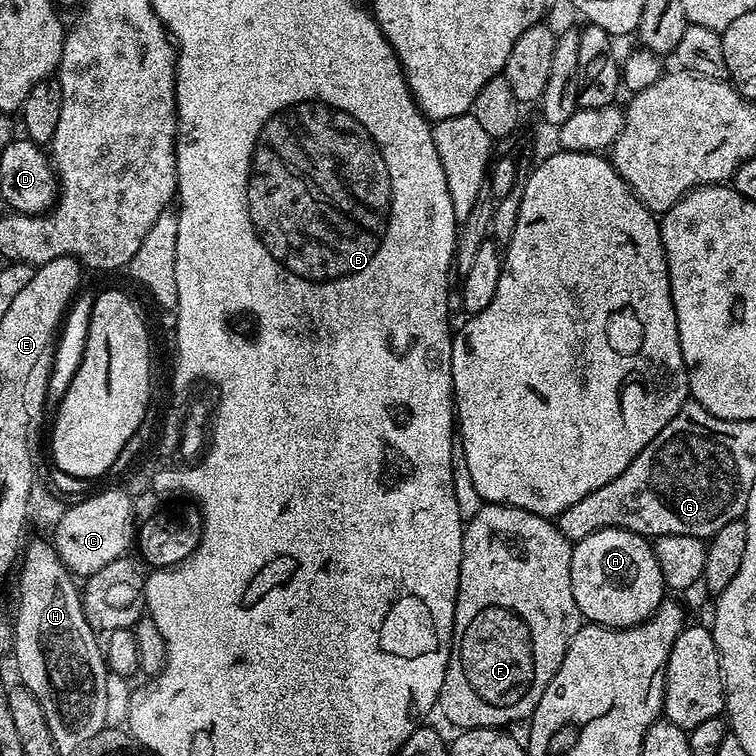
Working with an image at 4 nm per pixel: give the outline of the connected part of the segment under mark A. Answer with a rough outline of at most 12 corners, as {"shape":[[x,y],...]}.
{"shape":[[603,528],[573,543],[587,623],[633,628],[666,598],[649,537]]}

